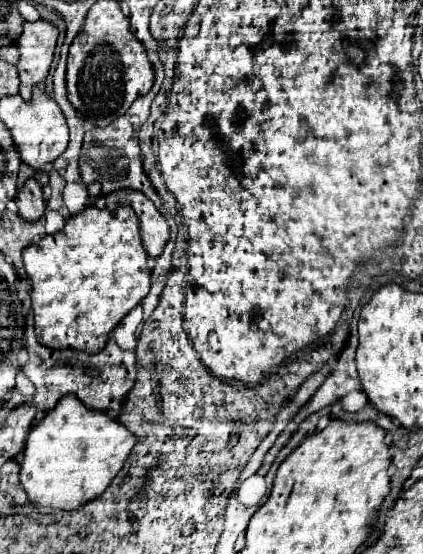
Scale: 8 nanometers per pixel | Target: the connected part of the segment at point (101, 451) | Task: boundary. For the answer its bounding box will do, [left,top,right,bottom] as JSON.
[20,396,136,510]

